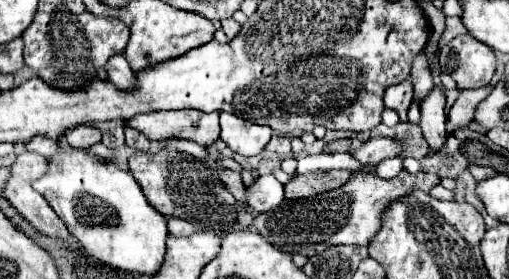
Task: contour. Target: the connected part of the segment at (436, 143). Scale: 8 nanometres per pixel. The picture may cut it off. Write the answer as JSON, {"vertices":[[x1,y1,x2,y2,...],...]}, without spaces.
{"vertices":[[433,86,433,90,421,102,421,130,431,148,443,152,445,148,445,92]]}

